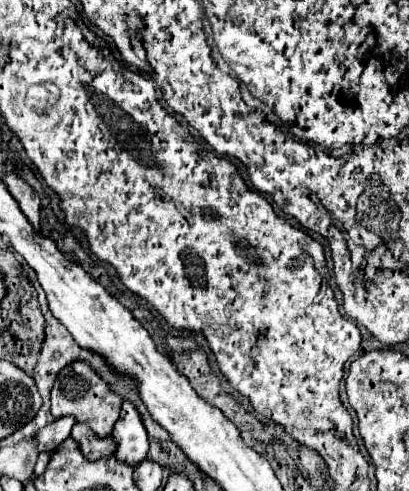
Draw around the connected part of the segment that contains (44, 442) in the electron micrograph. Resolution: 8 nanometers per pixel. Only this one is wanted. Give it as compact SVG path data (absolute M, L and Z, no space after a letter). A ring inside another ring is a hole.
M63 416L47 424L47 428L37 432L37 444L41 452L53 452L65 438L69 438L71 428L77 420L73 416Z

